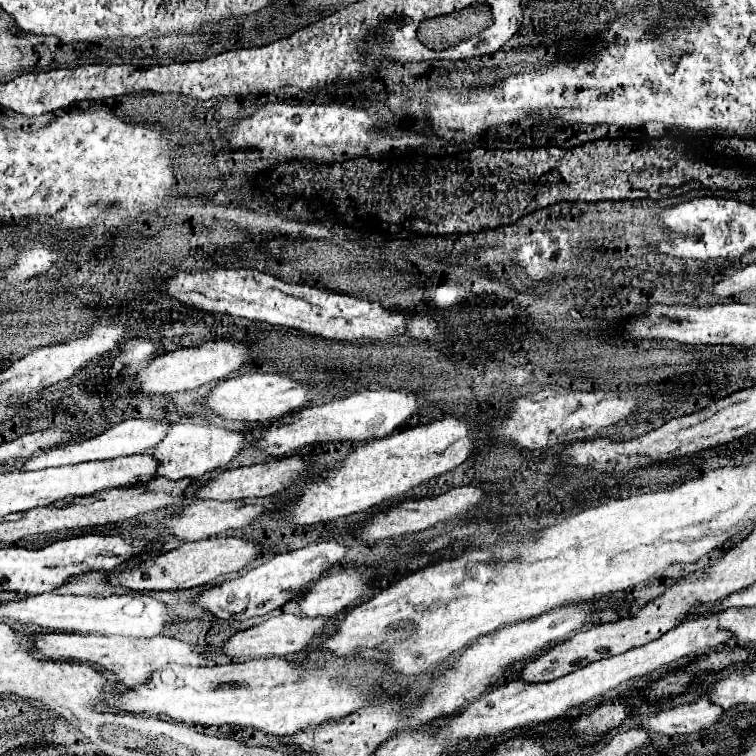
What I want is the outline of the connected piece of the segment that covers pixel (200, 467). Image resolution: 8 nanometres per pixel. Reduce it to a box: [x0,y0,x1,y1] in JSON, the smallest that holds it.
[150,423,246,479]

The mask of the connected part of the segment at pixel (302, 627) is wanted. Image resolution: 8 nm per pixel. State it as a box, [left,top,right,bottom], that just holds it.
[220,613,330,659]

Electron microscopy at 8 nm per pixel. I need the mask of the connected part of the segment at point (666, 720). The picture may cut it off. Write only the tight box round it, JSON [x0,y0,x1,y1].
[644,699,724,735]

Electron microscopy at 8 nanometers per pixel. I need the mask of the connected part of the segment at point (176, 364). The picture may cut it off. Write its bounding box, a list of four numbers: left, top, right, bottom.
[134,341,250,395]

